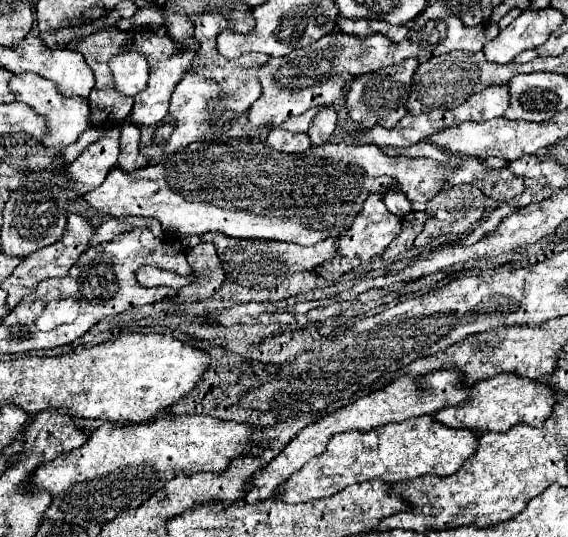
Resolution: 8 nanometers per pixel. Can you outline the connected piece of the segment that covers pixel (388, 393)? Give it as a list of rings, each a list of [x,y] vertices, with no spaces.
[[[438,370],[438,372],[430,372],[422,378],[398,378],[392,384],[388,384],[382,390],[376,390],[374,394],[366,394],[362,398],[358,398],[356,402],[326,414],[324,418],[316,420],[314,424],[306,426],[306,430],[300,430],[282,450],[282,454],[278,454],[278,458],[274,458],[266,470],[262,470],[262,474],[254,474],[254,480],[248,486],[246,492],[246,502],[258,502],[258,500],[266,500],[272,498],[278,490],[280,484],[284,484],[296,470],[300,470],[310,458],[322,454],[326,450],[326,444],[330,440],[330,436],[338,434],[338,432],[348,432],[348,430],[374,430],[378,426],[384,426],[388,422],[402,422],[406,418],[412,416],[422,416],[422,414],[434,414],[434,410],[440,410],[444,406],[454,406],[454,404],[462,404],[468,398],[470,388],[458,382],[458,372],[456,370]]]

